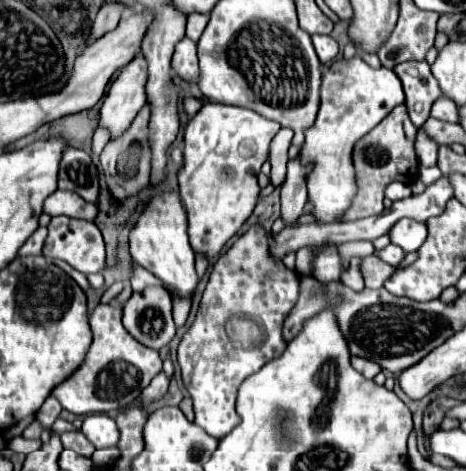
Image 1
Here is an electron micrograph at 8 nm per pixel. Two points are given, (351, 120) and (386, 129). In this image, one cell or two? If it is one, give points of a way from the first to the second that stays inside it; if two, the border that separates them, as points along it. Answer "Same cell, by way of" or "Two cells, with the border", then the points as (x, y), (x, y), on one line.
Two cells, with the border (352, 203), (358, 192), (357, 173), (352, 157), (356, 143), (369, 134), (387, 114), (391, 113), (391, 110), (404, 104)

